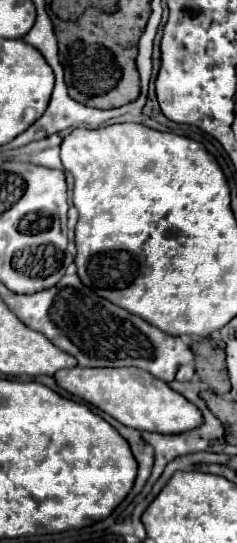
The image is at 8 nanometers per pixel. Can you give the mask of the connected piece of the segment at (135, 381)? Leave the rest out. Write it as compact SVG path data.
M62 369L54 375L54 381L64 391L92 403L100 411L112 415L126 427L138 431L156 431L156 433L182 433L194 429L202 423L202 413L186 401L180 393L172 391L164 381L156 379L142 369Z

